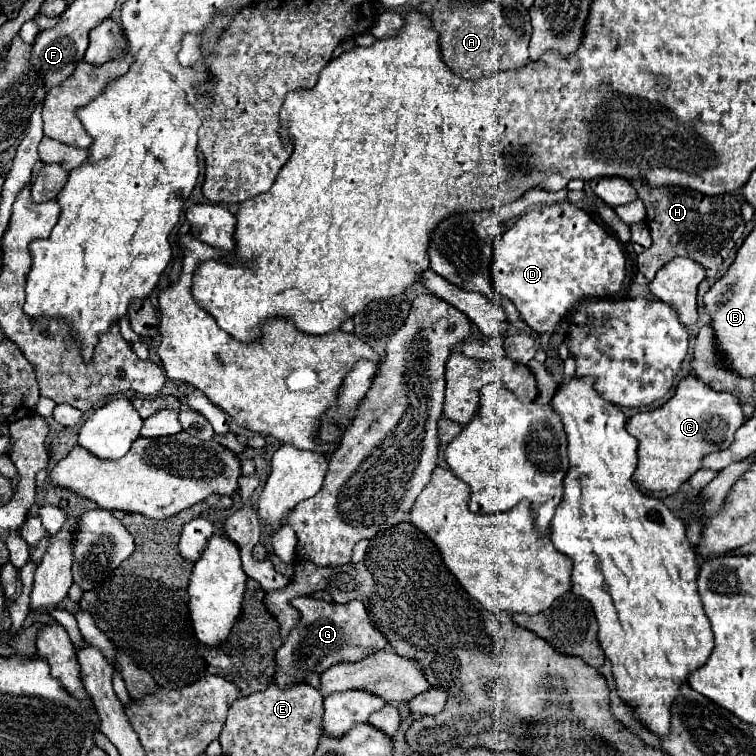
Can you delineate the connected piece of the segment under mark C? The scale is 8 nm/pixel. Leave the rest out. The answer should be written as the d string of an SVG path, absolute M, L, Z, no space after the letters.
M686 375L684 379L680 379L676 393L662 407L658 407L654 411L636 413L626 421L626 431L638 439L638 469L634 471L632 481L636 483L636 487L642 493L656 497L656 499L664 499L664 497L676 493L678 487L694 471L700 469L700 459L704 455L726 449L734 441L734 433L742 423L744 423L744 417L742 417L740 401L734 395L718 393L712 387L708 387L706 383L702 383L698 377Z

